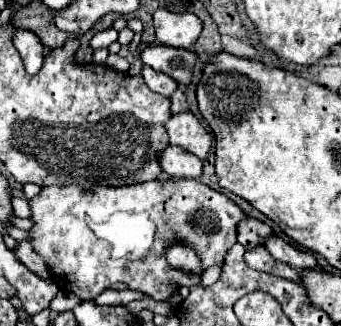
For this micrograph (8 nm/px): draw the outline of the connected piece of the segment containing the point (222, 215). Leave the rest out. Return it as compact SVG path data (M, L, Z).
M157 179L125 187L93 185L89 189L83 189L79 185L53 185L45 187L37 197L33 197L33 201L29 201L29 207L33 209L33 227L27 233L31 237L35 253L45 261L45 265L53 273L53 279L79 299L95 299L113 283L127 283L131 289L143 291L155 301L165 301L171 293L177 291L177 287L191 287L199 283L199 277L187 277L187 273L179 273L179 269L169 267L169 263L165 261L167 241L175 237L175 241L183 241L185 245L199 251L199 257L203 257L203 269L207 269L215 263L223 263L227 249L237 241L237 223L245 217L245 213L225 193L215 191L195 179Z

